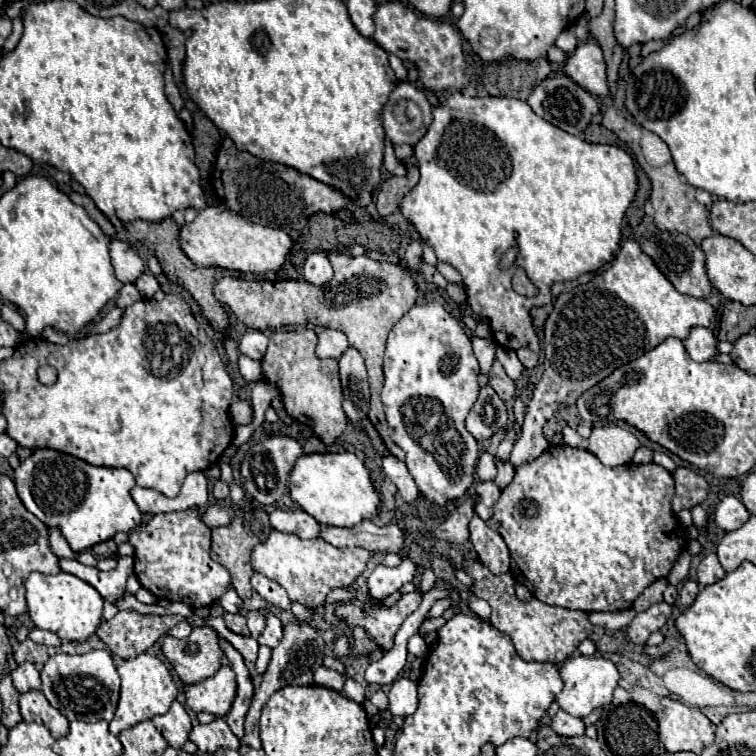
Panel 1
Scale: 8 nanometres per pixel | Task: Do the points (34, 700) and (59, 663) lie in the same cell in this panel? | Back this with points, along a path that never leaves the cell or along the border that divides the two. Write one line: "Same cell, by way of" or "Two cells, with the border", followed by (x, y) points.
Two cells, with the border (41, 689), (48, 702), (56, 710), (59, 710), (69, 720), (69, 723)

